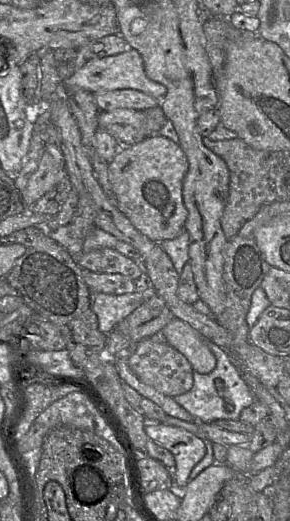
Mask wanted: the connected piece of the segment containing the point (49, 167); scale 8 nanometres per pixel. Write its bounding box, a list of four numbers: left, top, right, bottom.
[20,144,65,209]

